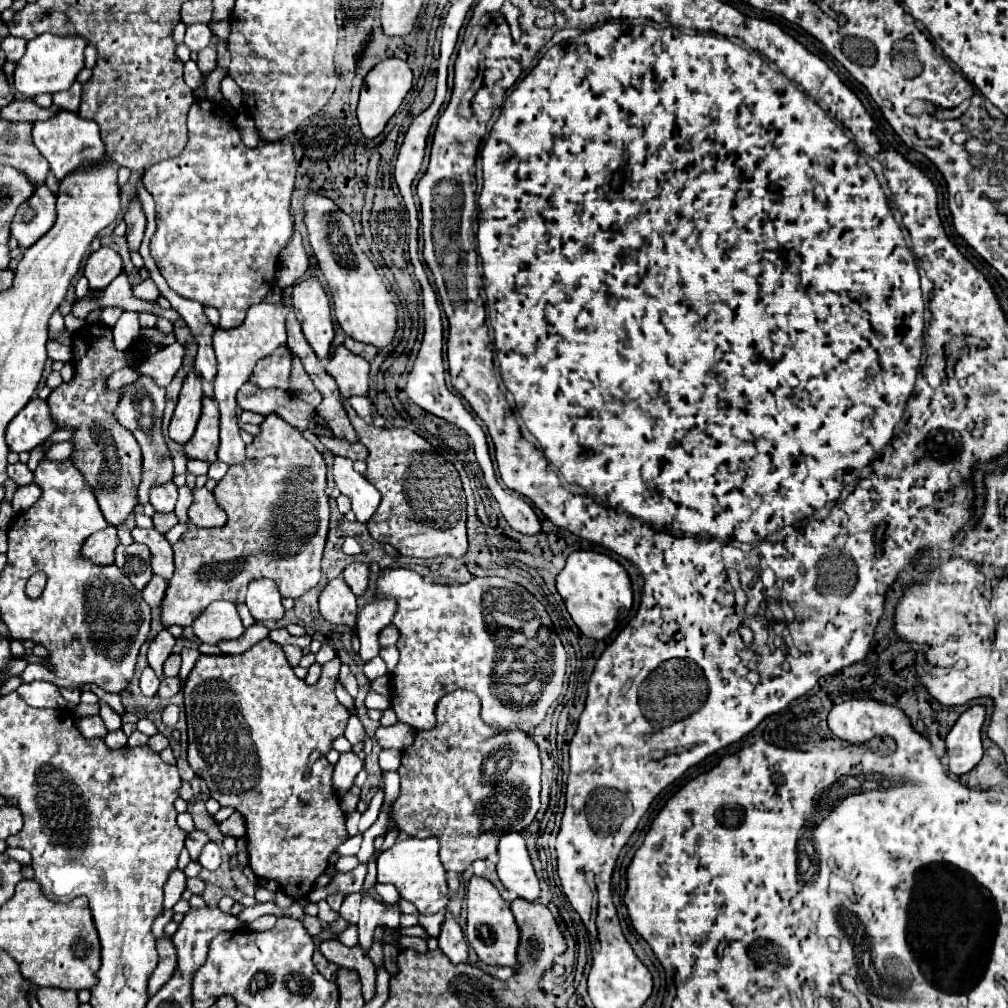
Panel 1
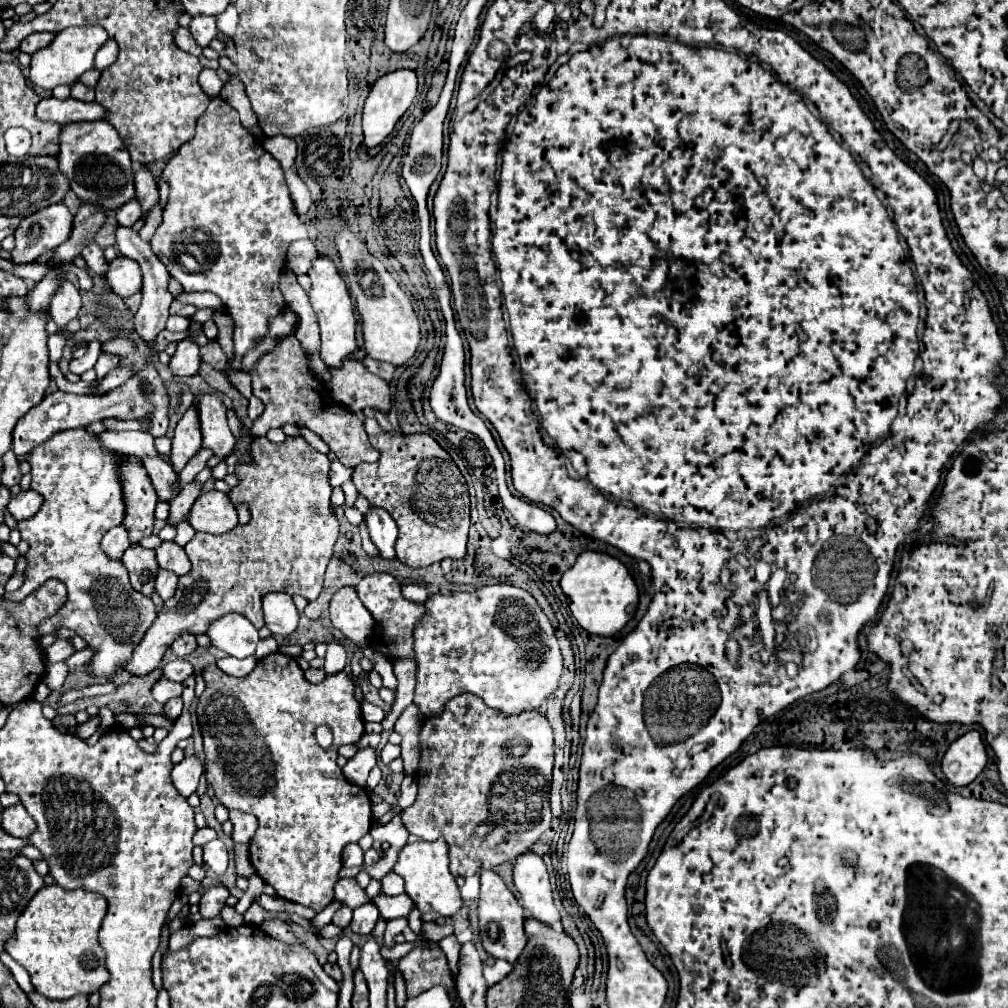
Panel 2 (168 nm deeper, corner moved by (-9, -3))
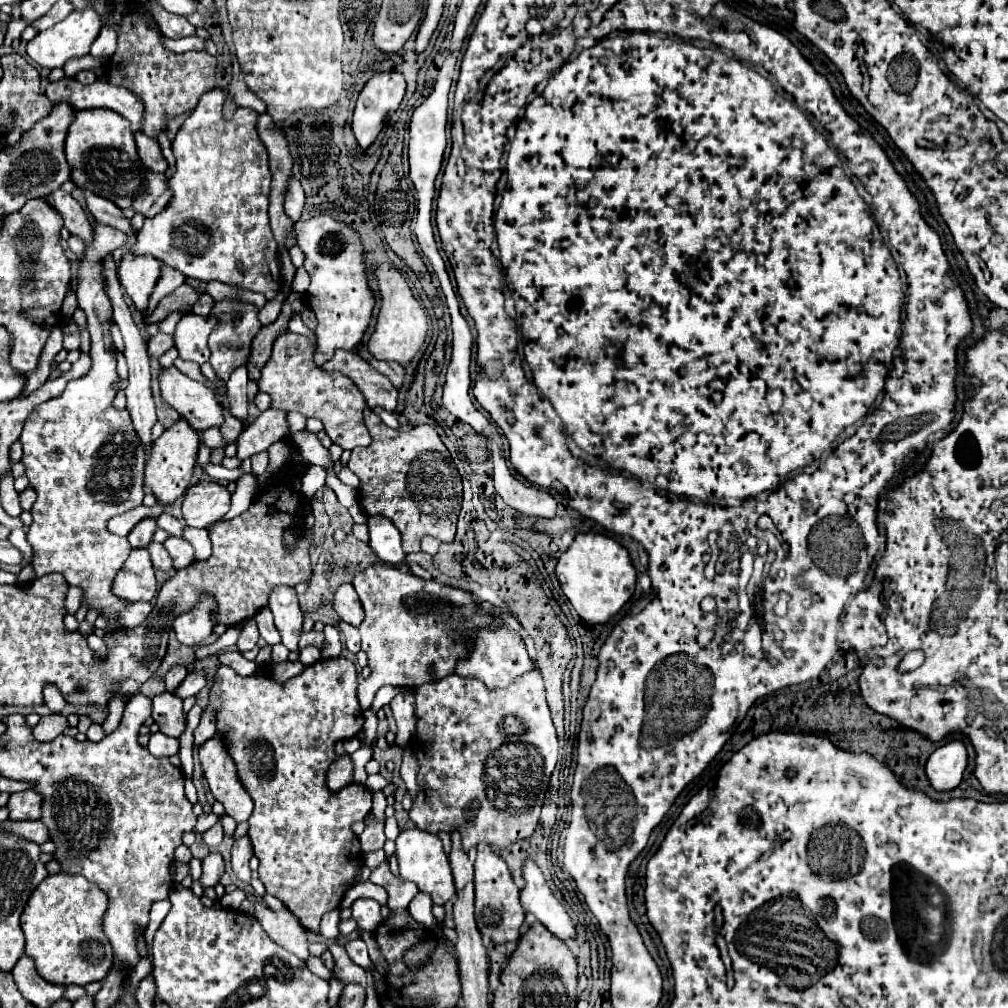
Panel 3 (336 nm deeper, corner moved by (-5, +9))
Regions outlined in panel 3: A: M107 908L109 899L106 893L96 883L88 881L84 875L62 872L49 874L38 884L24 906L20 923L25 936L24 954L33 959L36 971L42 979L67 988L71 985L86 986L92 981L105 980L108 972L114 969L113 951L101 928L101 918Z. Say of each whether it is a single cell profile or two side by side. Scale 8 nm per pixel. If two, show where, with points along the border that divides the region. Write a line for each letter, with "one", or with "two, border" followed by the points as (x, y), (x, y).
A: one

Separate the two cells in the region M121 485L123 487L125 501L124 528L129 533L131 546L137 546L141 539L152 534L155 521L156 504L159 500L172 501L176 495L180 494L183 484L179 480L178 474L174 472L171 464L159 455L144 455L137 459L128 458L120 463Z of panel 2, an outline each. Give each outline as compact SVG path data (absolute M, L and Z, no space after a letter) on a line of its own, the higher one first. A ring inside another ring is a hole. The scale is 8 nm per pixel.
M160 454L144 455L138 460L144 465L159 500L170 502L176 495L180 494L183 484L181 484L179 476L174 472L171 464L166 462L163 456Z
M131 457L120 463L121 485L125 501L124 528L129 533L131 546L152 534L156 504L159 501L152 481L137 458Z

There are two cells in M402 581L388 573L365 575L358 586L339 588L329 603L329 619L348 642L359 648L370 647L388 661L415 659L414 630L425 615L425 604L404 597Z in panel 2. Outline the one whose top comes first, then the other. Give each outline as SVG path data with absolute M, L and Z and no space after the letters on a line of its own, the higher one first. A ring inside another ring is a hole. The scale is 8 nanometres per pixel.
M382 572L365 575L358 586L355 586L364 608L368 609L369 615L372 615L374 619L374 634L368 647L391 662L397 659L415 659L414 630L426 612L424 603L404 597L401 584L401 580Z
M355 586L339 588L329 603L329 619L348 642L367 648L374 634L374 619L358 597Z

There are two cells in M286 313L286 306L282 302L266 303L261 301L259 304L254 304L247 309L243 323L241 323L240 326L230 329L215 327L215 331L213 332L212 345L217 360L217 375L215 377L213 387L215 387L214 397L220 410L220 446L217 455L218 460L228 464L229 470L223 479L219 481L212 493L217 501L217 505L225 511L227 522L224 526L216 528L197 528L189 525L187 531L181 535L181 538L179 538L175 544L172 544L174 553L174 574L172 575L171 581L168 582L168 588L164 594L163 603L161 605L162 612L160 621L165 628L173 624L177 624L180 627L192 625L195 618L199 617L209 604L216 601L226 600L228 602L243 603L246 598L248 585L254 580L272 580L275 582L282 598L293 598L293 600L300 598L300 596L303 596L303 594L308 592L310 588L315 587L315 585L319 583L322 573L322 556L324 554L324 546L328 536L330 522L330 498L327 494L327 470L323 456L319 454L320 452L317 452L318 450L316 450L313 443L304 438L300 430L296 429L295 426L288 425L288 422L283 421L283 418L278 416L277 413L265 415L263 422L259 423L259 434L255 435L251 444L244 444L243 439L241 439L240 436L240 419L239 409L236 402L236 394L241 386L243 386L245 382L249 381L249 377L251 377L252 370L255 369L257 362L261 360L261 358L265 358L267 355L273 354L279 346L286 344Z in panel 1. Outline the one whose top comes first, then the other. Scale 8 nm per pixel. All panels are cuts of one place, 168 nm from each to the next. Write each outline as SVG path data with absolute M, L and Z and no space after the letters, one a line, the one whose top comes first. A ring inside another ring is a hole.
M261 301L247 309L243 323L236 328L215 327L212 345L217 360L217 375L213 387L214 397L220 410L220 446L218 460L229 467L245 463L246 444L240 436L239 409L236 394L245 382L249 381L257 362L273 354L279 346L286 344L286 306L282 302L266 303Z
M277 413L265 415L263 422L259 423L259 434L255 435L251 444L246 445L246 460L240 465L231 466L227 474L217 484L213 490L214 498L217 505L220 506L227 516L227 522L224 526L216 528L197 528L189 525L187 531L181 535L181 538L172 544L174 553L174 574L171 581L168 582L168 588L164 594L162 603L162 612L160 621L163 627L170 625L179 625L180 627L192 625L195 618L199 617L209 604L226 600L228 602L240 603L244 602L249 583L254 580L268 579L275 582L282 598L293 598L293 600L303 596L310 588L315 587L319 583L322 573L322 556L324 554L324 546L328 536L330 522L330 498L328 496L327 486L327 470L323 456L317 452L313 443L304 438L300 430L295 426L288 425L287 421L278 416Z

